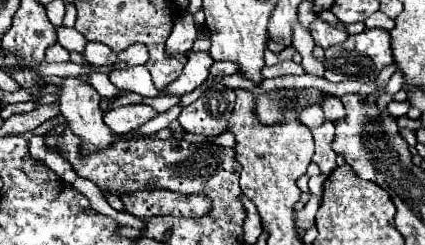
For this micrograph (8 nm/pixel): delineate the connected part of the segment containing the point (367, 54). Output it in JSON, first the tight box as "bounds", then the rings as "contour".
{"bounds":[323,29,393,83],"contour":[[[365,29],[359,35],[349,35],[347,41],[327,47],[325,49],[325,73],[323,77],[327,81],[339,83],[339,81],[375,81],[379,71],[393,63],[391,55],[391,37],[383,29]]]}

